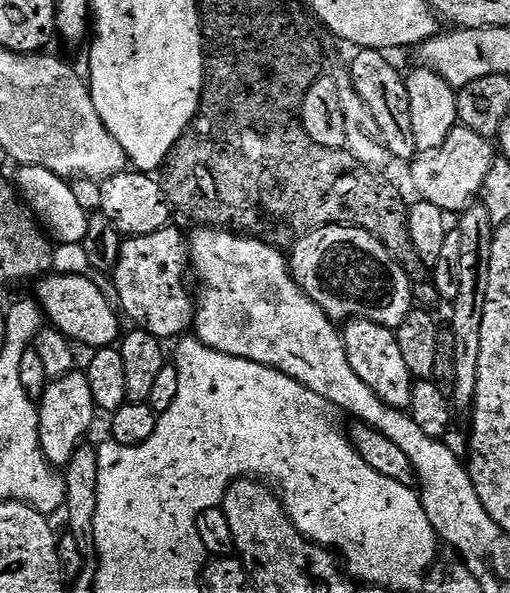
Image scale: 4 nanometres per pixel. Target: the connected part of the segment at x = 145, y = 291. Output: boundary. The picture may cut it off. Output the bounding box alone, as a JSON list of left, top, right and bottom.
[111,226,195,342]

